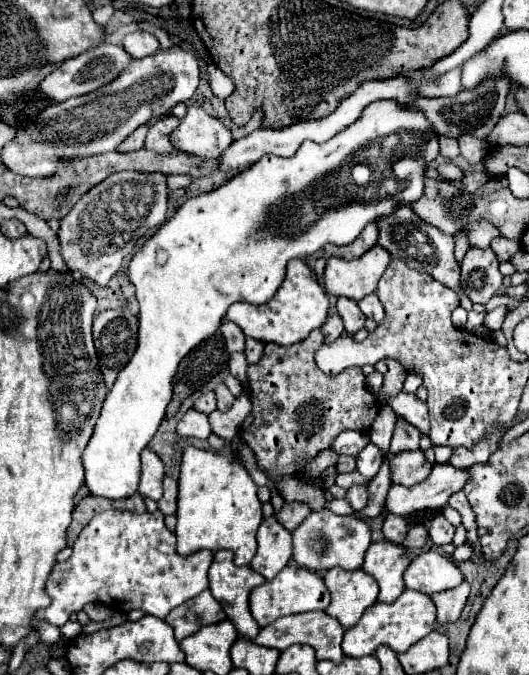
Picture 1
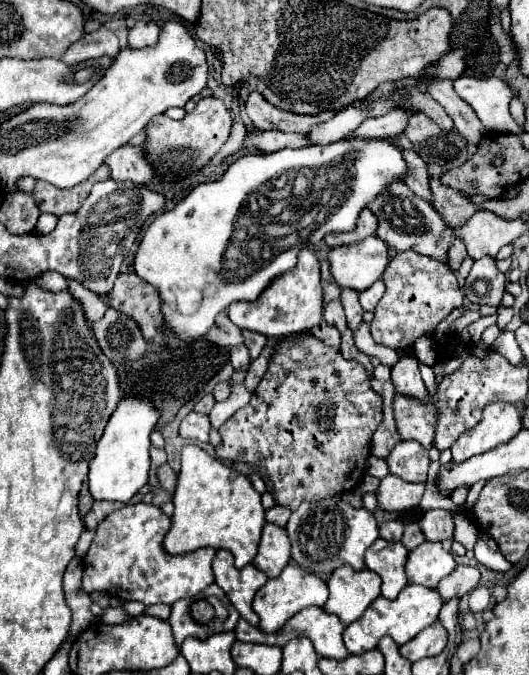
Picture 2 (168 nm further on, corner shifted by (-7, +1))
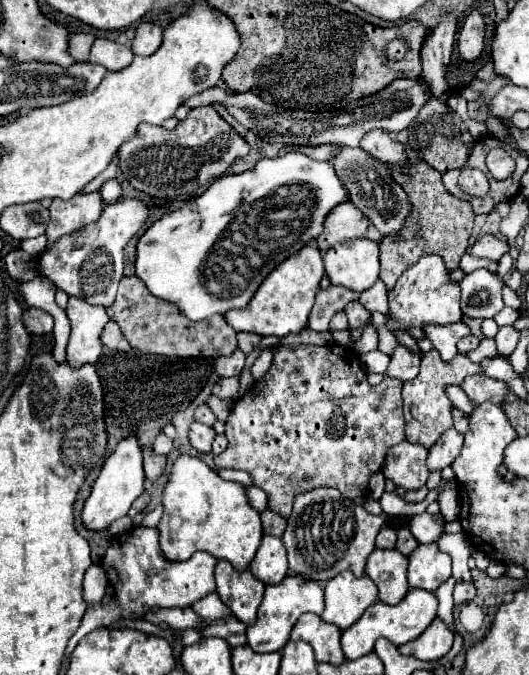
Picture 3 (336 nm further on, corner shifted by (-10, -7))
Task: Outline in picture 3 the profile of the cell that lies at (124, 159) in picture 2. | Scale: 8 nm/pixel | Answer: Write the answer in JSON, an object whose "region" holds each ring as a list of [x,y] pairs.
{"region":[[[108,179],[108,181],[102,185],[100,195],[102,195],[102,201],[104,201],[104,203],[116,201],[116,199],[122,195],[122,185],[118,183],[118,179]]]}

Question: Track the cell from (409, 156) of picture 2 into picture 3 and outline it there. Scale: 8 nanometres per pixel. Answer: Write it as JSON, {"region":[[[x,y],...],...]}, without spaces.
{"region":[[[370,131],[366,137],[360,141],[360,147],[370,153],[374,159],[382,161],[384,165],[390,167],[406,167],[408,165],[408,155],[402,143],[392,139],[386,131]]]}

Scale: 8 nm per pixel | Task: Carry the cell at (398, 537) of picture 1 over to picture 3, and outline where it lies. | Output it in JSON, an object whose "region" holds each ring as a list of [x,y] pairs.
{"region":[[[382,527],[376,537],[378,549],[394,549],[396,547],[396,531],[392,527]]]}

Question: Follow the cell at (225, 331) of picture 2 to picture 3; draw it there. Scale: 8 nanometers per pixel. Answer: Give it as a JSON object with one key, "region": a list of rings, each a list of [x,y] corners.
{"region":[[[136,275],[120,281],[116,301],[108,307],[108,315],[120,325],[130,345],[142,353],[166,357],[222,357],[238,349],[236,331],[222,315],[214,315],[210,321],[188,321],[172,303],[154,297]]]}

